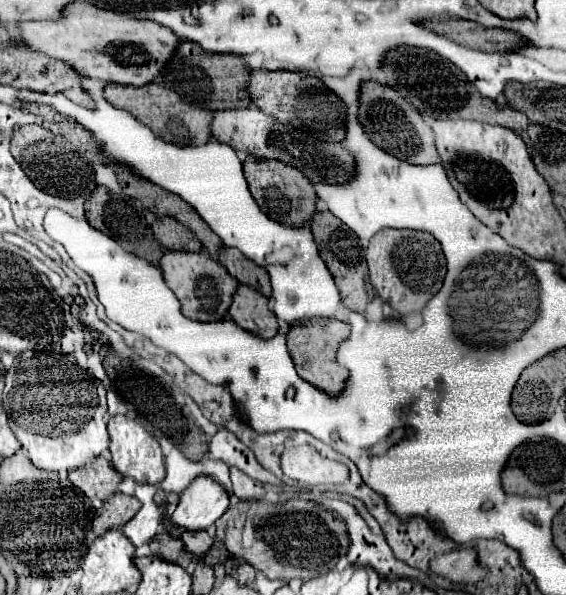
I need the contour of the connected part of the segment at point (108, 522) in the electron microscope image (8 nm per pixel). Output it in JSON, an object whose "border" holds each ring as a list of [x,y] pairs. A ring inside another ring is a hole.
{"border":[[[115,493],[115,495],[107,497],[103,501],[101,511],[93,519],[95,535],[101,535],[109,529],[123,527],[129,519],[135,517],[137,511],[139,511],[139,501],[135,497],[129,497],[129,495],[123,495],[123,493]]]}

